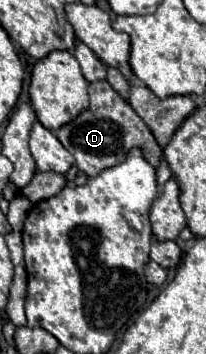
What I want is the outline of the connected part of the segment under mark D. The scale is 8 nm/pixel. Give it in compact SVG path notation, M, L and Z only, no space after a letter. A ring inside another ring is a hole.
M107 81L89 83L89 109L83 111L77 119L67 123L65 127L57 129L55 135L61 141L61 145L75 157L79 171L83 171L89 177L99 175L103 169L115 167L123 163L133 147L141 149L145 157L153 157L153 167L159 169L161 163L161 147L153 139L151 131L143 123L143 119L131 109L129 103L125 103Z

